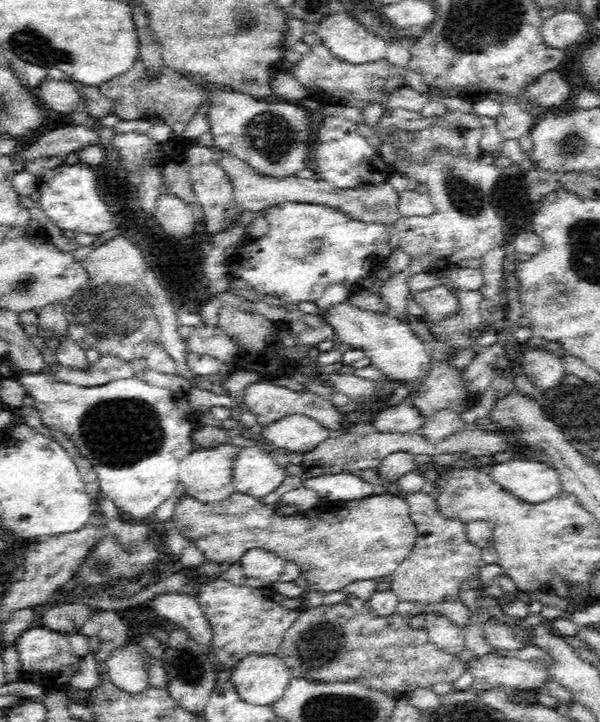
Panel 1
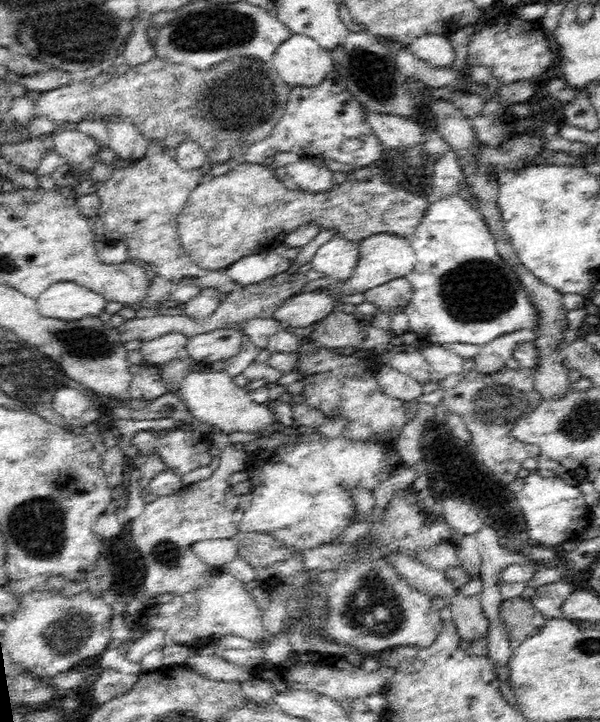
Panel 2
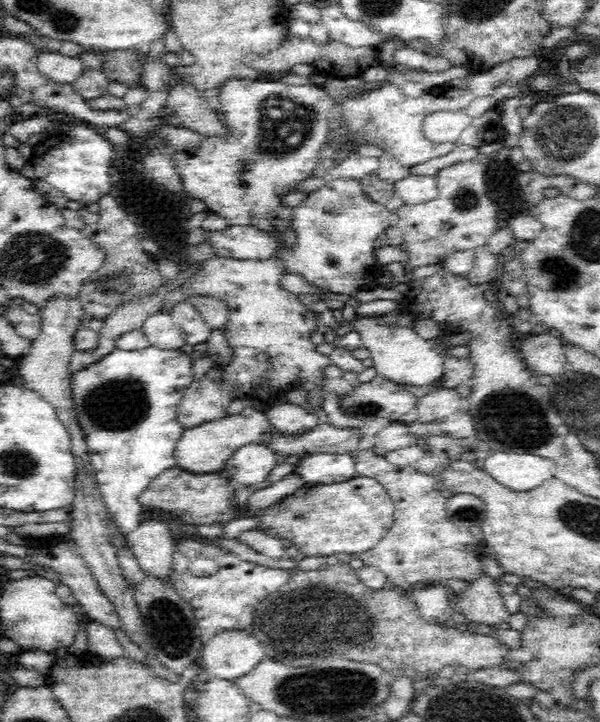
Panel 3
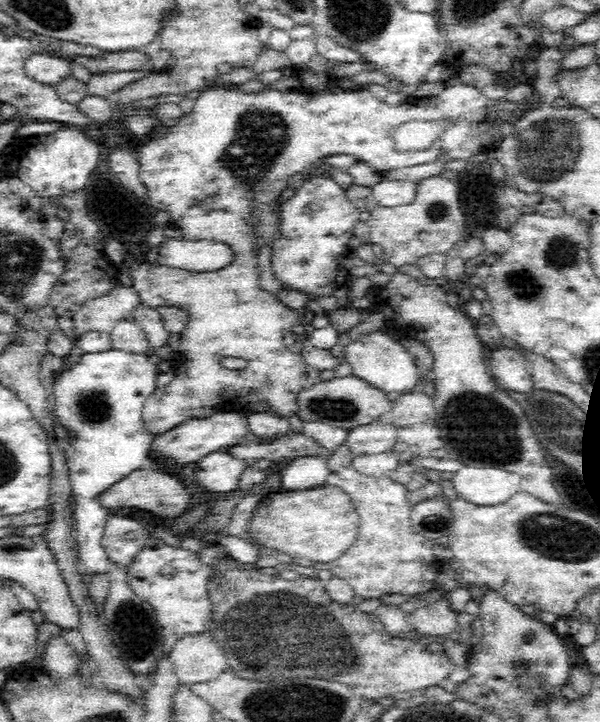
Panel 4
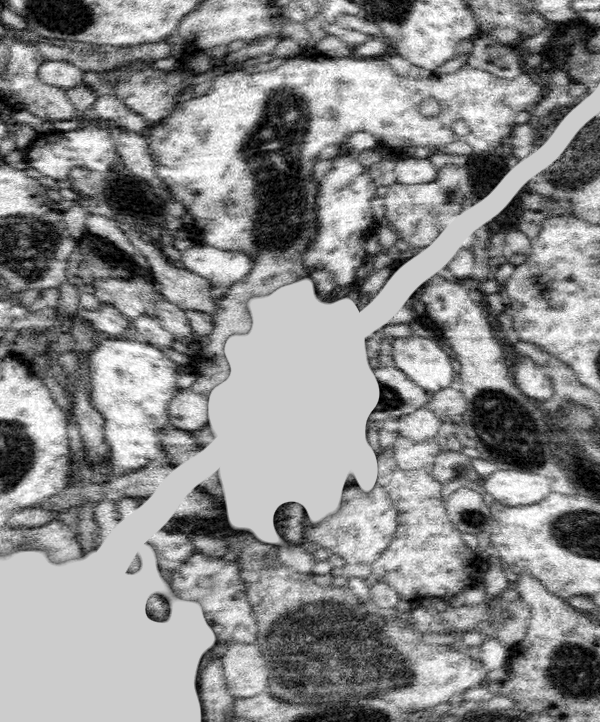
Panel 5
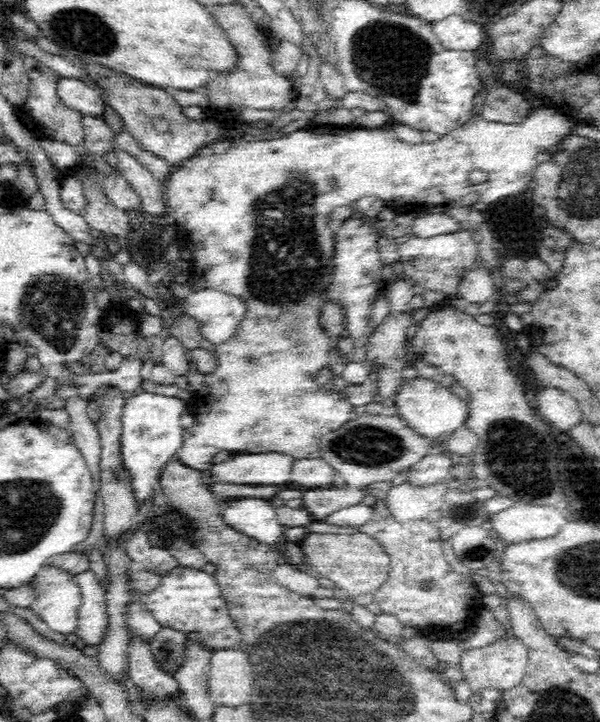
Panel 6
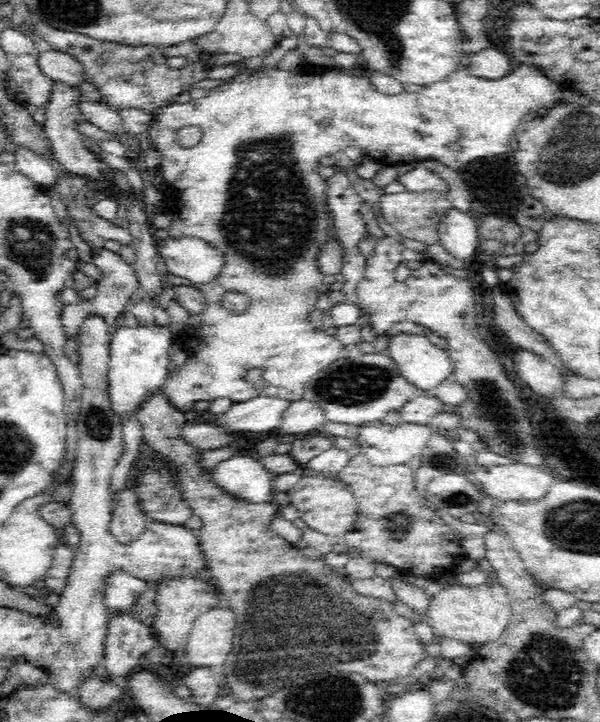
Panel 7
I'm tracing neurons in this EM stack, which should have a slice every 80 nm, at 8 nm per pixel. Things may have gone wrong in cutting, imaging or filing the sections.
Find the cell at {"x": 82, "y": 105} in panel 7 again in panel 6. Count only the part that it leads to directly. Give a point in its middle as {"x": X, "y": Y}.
{"x": 153, "y": 196}

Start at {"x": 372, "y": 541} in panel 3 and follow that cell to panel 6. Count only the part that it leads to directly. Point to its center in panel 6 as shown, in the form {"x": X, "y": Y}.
{"x": 357, "y": 564}

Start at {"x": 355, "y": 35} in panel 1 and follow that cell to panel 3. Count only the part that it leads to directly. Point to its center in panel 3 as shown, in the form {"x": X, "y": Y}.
{"x": 350, "y": 34}

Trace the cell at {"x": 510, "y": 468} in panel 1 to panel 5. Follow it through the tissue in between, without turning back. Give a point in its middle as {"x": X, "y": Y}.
{"x": 509, "y": 488}

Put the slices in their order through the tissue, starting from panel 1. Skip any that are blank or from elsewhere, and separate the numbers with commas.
1, 2, 3, 4, 5, 6, 7

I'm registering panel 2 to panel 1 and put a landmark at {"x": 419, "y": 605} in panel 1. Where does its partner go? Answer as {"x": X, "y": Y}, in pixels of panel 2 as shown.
{"x": 156, "y": 161}

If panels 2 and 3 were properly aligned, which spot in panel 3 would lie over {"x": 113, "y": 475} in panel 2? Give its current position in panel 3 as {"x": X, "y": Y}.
{"x": 516, "y": 274}

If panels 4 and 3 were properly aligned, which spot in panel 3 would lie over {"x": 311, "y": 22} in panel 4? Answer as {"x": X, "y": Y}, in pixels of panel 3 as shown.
{"x": 334, "y": 13}

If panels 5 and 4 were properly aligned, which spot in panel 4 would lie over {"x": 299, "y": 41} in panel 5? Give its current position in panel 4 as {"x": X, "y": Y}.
{"x": 279, "y": 73}

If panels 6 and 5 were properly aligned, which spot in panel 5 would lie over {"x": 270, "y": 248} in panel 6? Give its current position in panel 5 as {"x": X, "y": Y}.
{"x": 265, "y": 205}

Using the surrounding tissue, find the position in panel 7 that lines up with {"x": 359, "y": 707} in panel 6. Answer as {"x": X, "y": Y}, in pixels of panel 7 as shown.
{"x": 327, "y": 650}

